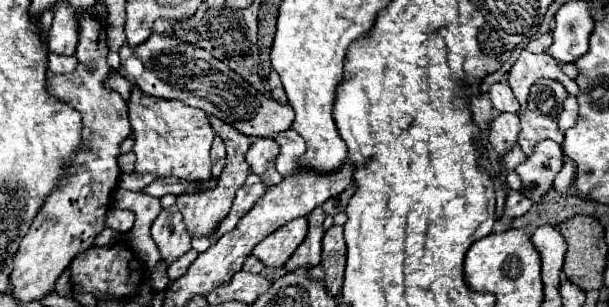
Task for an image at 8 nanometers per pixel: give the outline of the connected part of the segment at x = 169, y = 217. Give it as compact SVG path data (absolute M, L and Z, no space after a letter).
M175 206L161 210L161 214L155 218L151 226L151 238L155 240L161 260L171 266L173 260L181 258L191 250L191 238L187 234L187 228L181 220L181 214Z

